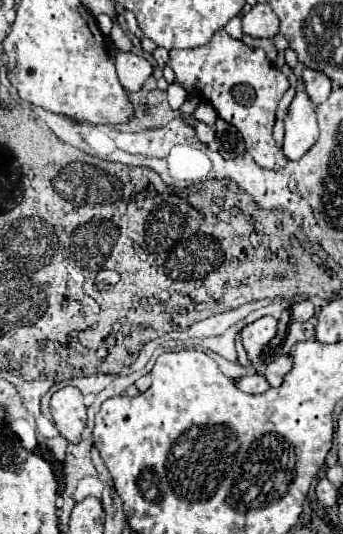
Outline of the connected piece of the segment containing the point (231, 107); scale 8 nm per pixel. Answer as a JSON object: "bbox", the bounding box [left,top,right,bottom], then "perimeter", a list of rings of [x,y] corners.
{"bbox":[170,29,290,169],"perimeter":[[[224,29],[216,31],[214,37],[210,39],[210,43],[196,47],[196,49],[172,49],[170,51],[170,67],[176,73],[176,81],[180,85],[184,85],[188,91],[196,89],[200,91],[200,95],[204,99],[208,99],[212,103],[212,107],[216,109],[218,117],[222,117],[224,121],[232,123],[246,141],[246,151],[252,155],[252,159],[266,169],[280,169],[286,165],[286,155],[282,155],[282,149],[276,145],[274,141],[274,121],[276,121],[276,109],[278,109],[278,101],[282,99],[282,95],[288,91],[290,81],[288,77],[274,67],[268,59],[266,53],[262,49],[252,49],[246,47],[242,41],[232,39]]]}

